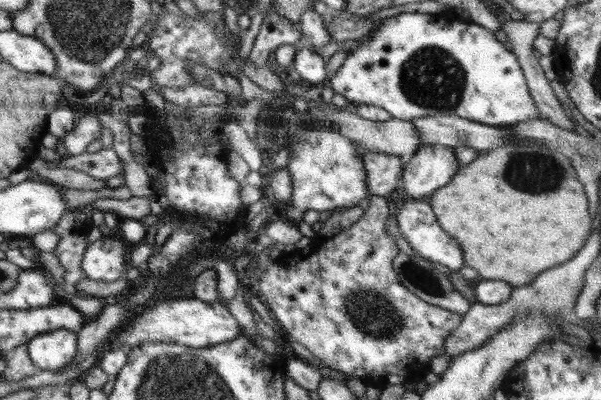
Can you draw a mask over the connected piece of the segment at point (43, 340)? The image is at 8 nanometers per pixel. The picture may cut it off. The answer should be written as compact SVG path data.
M71 329L39 333L27 343L27 347L31 361L39 371L67 367L79 350L77 333Z

